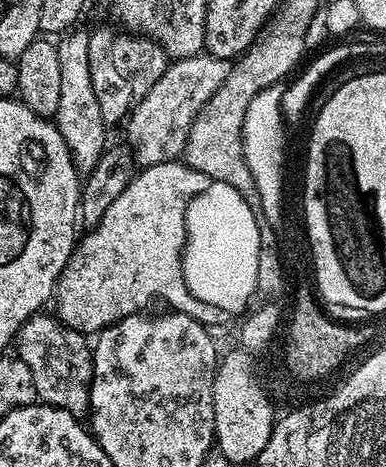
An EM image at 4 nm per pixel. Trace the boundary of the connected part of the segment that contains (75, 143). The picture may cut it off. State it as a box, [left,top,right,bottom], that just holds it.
[53,31,108,174]

